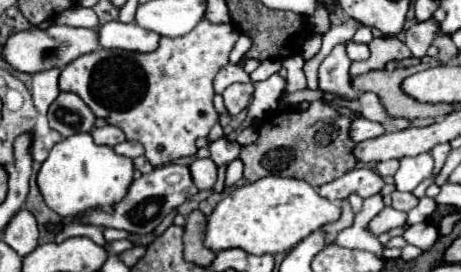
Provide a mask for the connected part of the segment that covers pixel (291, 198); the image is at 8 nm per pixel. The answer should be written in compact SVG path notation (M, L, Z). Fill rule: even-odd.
M269 175L247 183L227 193L207 219L205 247L219 253L225 249L239 247L251 255L283 253L295 247L301 239L321 229L323 225L337 221L341 215L339 205L317 195L317 191L301 181Z

